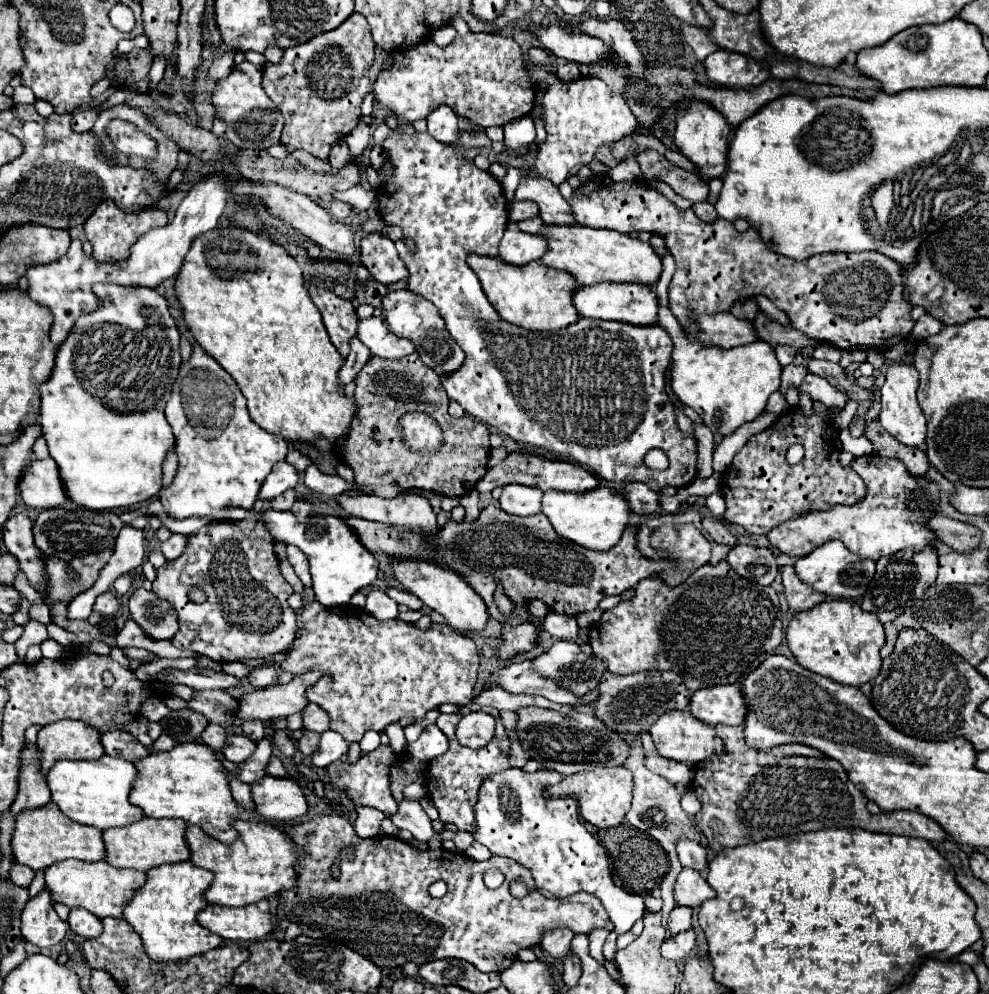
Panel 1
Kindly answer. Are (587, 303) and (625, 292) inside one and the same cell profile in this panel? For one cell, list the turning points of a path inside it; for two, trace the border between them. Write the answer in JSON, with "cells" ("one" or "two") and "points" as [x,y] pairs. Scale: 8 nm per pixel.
{"cells":"one","points":[[608,298]]}

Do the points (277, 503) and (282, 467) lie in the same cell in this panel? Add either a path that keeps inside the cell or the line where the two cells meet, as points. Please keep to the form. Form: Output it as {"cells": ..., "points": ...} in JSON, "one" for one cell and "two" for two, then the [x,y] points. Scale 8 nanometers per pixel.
{"cells":"two","points":[[271,501],[272,499],[274,499],[274,497],[277,497],[278,495],[284,493],[284,491],[288,491],[288,489],[296,490]]}

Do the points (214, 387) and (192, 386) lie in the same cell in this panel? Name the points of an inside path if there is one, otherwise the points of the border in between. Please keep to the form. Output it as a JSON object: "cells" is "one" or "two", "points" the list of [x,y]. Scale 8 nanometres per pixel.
{"cells":"one","points":[[203,390]]}

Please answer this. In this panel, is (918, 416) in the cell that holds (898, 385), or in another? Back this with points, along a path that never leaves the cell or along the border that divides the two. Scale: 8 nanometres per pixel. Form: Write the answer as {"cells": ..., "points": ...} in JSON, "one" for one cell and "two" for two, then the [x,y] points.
{"cells":"one","points":[[904,401]]}

